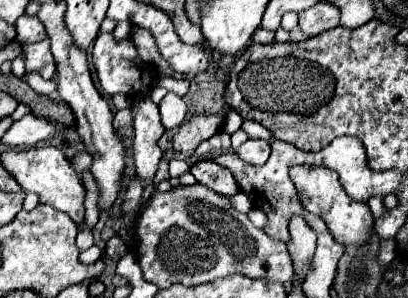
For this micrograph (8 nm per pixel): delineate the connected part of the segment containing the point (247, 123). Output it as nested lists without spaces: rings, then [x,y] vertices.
[[[244,120],[241,129],[248,134],[249,138],[264,139],[269,143],[272,141],[271,132],[254,120]]]

